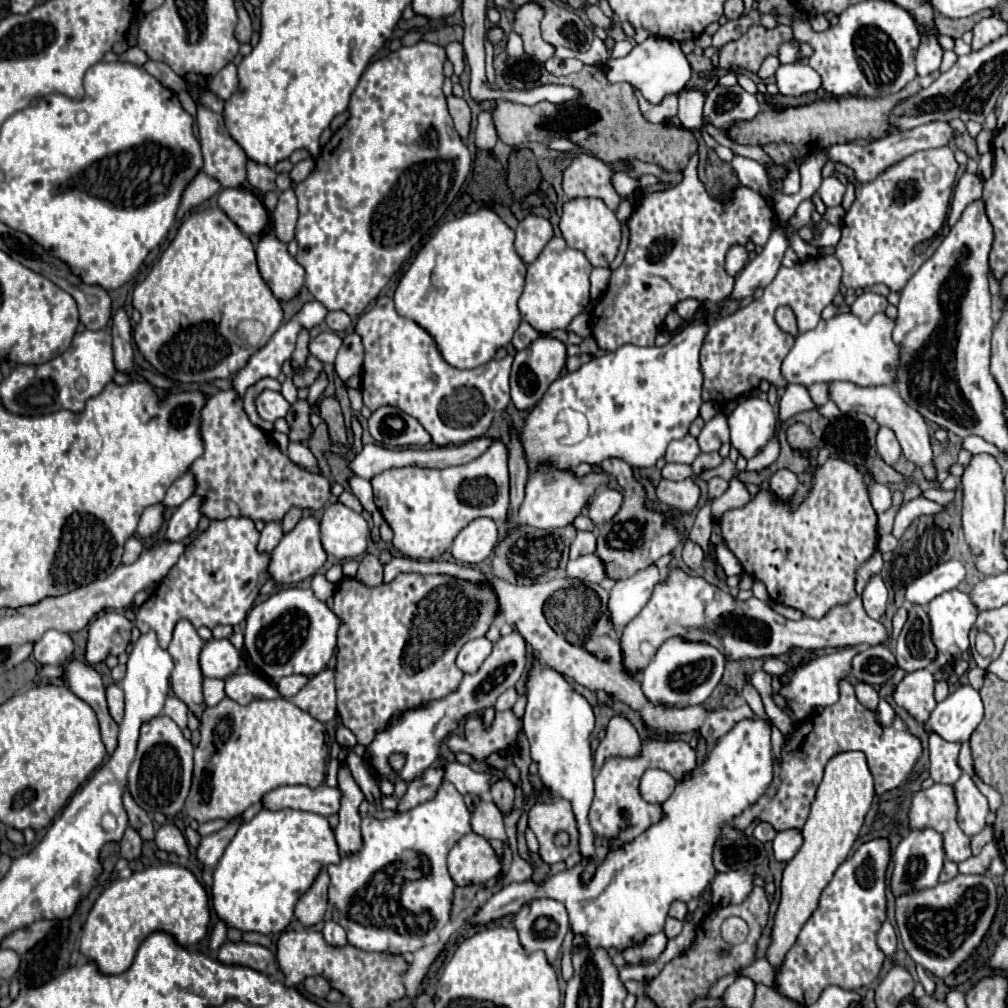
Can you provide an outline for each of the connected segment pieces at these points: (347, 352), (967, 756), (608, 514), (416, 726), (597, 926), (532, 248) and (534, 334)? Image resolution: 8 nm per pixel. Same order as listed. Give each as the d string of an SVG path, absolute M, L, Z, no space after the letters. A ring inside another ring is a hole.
M355 332L348 333L344 339L339 354L335 358L335 372L341 380L349 380L361 372L363 364L364 347L359 335Z
M961 742L961 750L959 750L959 768L963 772L967 772L969 776L973 776L973 758L971 758L971 750L969 750L969 742Z
M605 488L593 496L591 508L589 508L589 518L595 522L595 526L605 524L619 512L621 504L623 504L623 494L615 488Z
M511 632L509 636L501 636L501 640L493 646L491 656L483 662L483 666L475 674L467 674L463 682L459 684L459 692L453 692L451 696L443 700L435 700L435 704L423 704L423 708L415 708L411 712L405 712L405 716L395 716L391 720L389 728L379 730L379 736L373 740L371 748L367 748L371 756L371 764L387 776L393 784L397 780L413 780L415 776L421 776L425 768L429 768L437 756L439 756L439 744L441 740L457 726L459 718L465 718L469 714L481 712L495 704L499 694L503 694L509 686L517 684L527 664L527 652L525 652L525 638L519 632ZM401 752L407 756L407 764L403 770L393 772L389 768L389 754Z
M745 718L739 720L725 736L715 740L715 744L707 750L703 764L697 764L689 774L683 776L683 780L677 782L677 788L673 796L661 804L663 818L647 828L641 836L637 836L627 848L619 848L619 852L609 852L605 856L605 862L599 864L595 880L591 884L579 884L579 864L571 870L563 870L551 878L547 878L541 886L527 880L521 884L509 884L501 888L497 894L493 894L481 910L473 916L475 924L491 922L495 918L503 918L511 912L519 912L523 904L537 900L539 896L551 896L553 900L559 900L565 904L571 920L571 928L575 932L573 946L587 944L589 948L629 948L633 944L639 944L649 934L657 934L665 926L665 918L669 912L669 906L675 900L689 902L693 898L699 898L713 878L717 876L717 870L713 866L713 848L717 840L723 836L723 828L731 824L735 816L739 816L743 810L753 806L771 786L773 782L773 750L771 750L771 726L773 722L769 718Z
M527 216L515 228L515 250L523 258L525 264L531 264L545 244L553 238L553 226L547 218L541 216Z
M521 322L521 326L517 328L511 344L513 344L515 350L523 350L523 348L527 348L527 344L531 344L535 338L539 338L539 332L533 330L527 322Z

